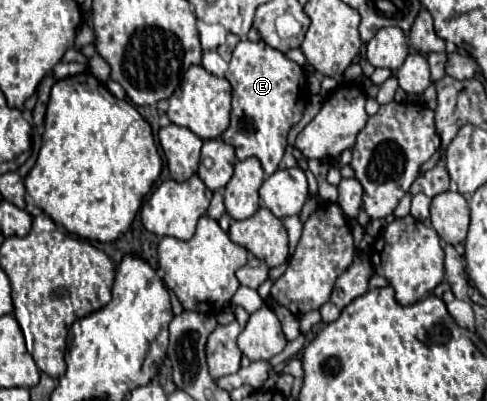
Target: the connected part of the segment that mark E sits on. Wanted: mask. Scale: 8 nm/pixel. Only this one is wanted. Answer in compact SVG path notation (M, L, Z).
M243 39L233 49L225 79L233 87L233 111L231 125L221 135L221 139L235 147L237 159L243 161L255 155L261 161L265 173L273 175L283 159L287 133L295 123L301 121L309 99L303 67L261 39L257 43Z

